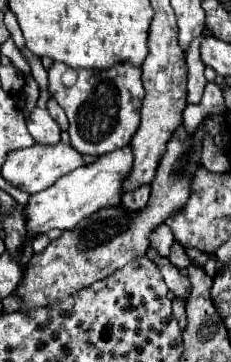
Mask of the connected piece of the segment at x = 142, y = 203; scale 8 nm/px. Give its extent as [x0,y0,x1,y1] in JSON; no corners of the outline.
[120,185,150,211]

